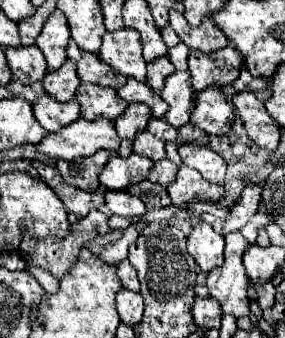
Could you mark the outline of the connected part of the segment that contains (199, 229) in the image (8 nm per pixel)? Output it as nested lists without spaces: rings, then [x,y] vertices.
[[[197,222],[187,238],[187,250],[205,274],[223,264],[223,248],[223,236],[217,234],[207,222]]]

